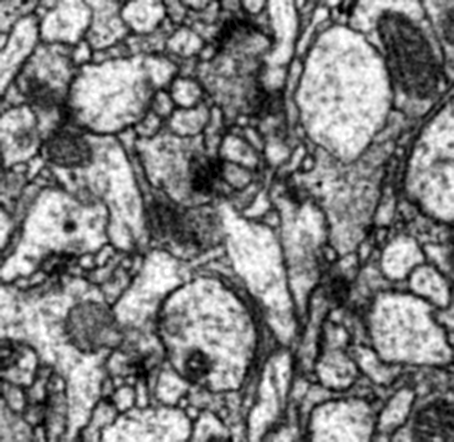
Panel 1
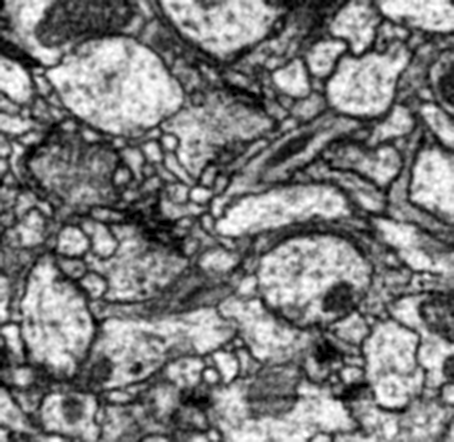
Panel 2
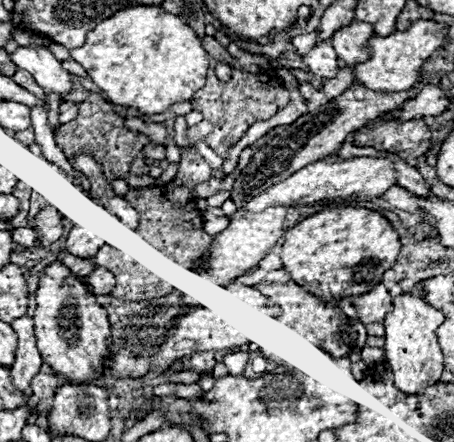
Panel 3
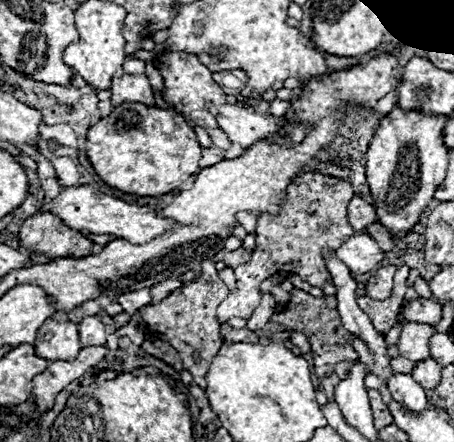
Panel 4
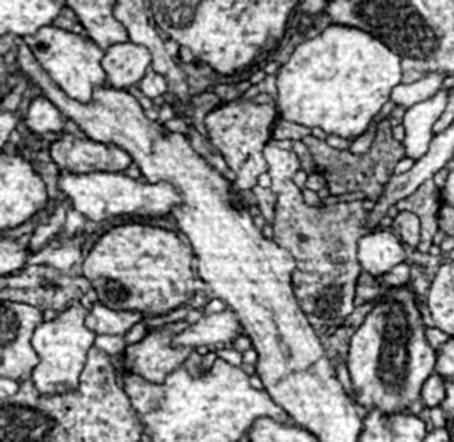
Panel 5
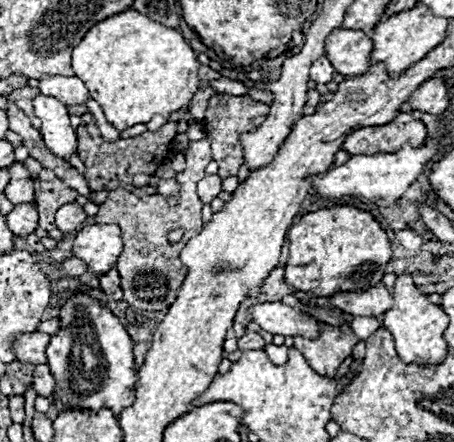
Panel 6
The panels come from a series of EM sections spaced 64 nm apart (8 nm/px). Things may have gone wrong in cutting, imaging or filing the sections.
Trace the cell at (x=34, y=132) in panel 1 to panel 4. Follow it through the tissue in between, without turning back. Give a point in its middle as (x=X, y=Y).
(x=431, y=90)

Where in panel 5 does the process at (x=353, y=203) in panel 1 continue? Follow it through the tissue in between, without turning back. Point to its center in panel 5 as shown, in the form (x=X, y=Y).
(x=237, y=130)

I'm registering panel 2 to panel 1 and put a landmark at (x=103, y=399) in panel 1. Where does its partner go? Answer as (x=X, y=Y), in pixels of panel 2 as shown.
(x=348, y=399)

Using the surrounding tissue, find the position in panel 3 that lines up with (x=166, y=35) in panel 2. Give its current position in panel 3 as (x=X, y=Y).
(x=196, y=9)

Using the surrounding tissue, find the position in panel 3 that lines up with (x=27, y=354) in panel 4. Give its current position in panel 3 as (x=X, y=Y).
(x=377, y=23)

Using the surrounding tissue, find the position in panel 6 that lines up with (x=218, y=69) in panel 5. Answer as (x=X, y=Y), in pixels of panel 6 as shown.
(x=253, y=56)

